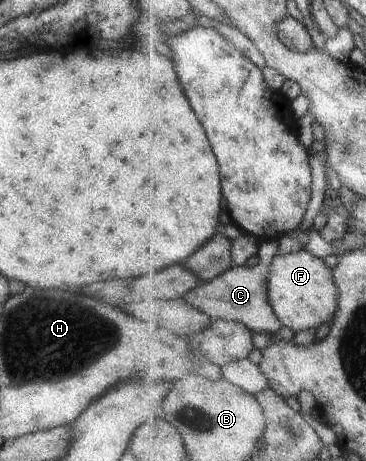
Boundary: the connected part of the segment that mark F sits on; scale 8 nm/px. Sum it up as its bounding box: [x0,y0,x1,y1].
[268,248,340,333]

